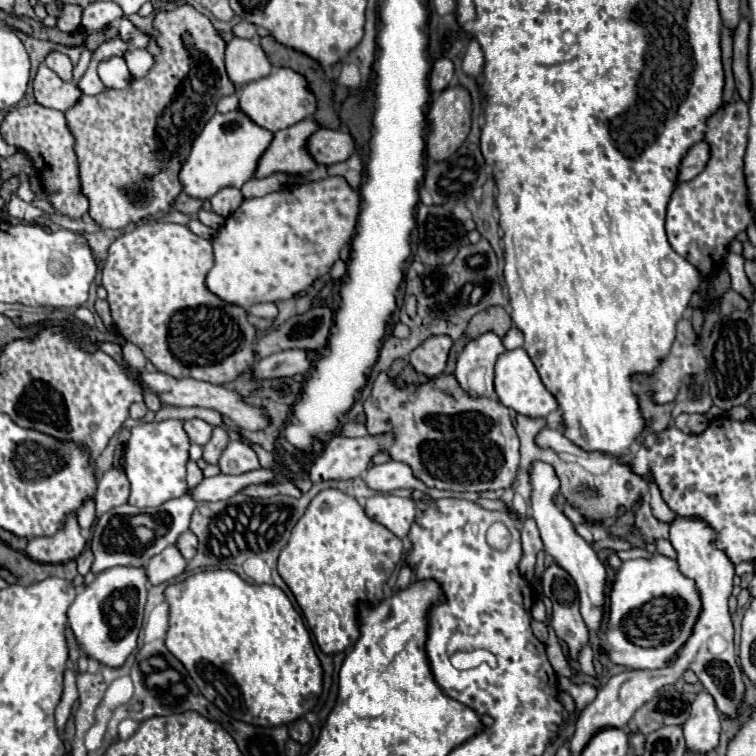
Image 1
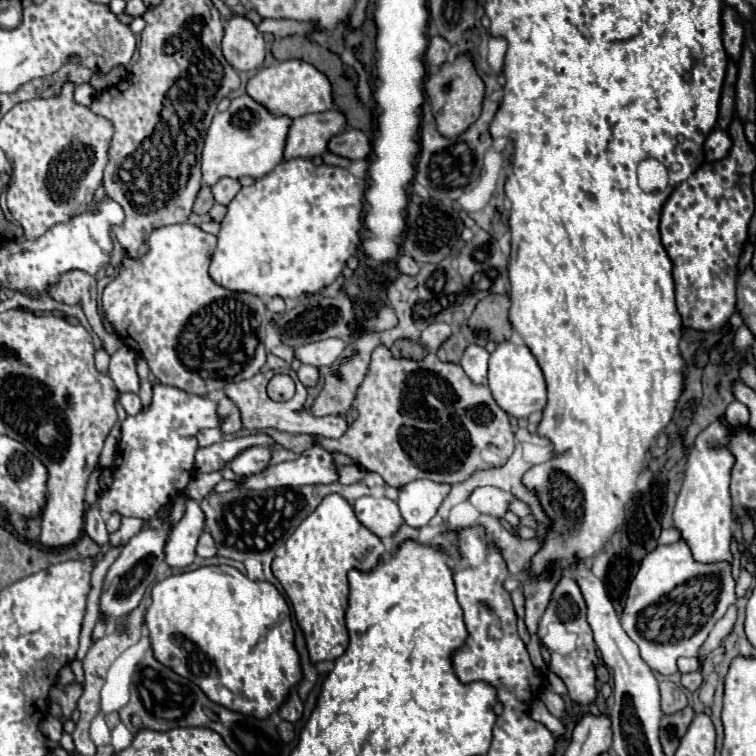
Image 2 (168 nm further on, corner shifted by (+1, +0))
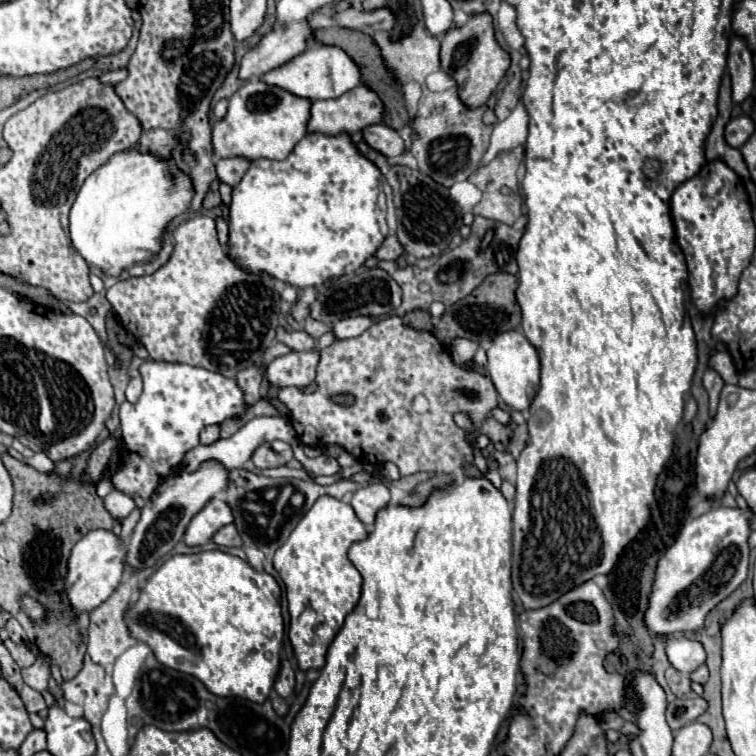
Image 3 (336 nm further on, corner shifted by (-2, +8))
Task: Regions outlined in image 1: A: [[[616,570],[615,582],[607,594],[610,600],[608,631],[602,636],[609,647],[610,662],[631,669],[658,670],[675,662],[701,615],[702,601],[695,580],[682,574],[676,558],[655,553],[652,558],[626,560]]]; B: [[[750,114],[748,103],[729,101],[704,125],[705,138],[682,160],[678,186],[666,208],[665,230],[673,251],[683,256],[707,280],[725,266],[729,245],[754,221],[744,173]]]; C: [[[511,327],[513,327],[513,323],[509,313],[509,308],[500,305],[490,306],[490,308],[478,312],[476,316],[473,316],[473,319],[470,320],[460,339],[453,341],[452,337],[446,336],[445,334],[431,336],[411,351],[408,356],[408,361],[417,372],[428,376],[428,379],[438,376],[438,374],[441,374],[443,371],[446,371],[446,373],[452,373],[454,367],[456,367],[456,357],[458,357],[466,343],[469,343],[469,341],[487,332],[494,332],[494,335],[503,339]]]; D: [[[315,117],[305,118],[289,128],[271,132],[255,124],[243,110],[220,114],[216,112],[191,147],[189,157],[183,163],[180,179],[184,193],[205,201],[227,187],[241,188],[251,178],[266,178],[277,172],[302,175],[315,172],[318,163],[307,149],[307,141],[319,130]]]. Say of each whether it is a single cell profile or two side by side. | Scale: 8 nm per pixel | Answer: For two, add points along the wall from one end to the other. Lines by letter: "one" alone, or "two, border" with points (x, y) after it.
A: one
B: two, border (703, 141), (709, 147), (709, 158), (705, 167), (691, 179), (679, 182)
C: two, border (455, 341), (449, 348), (445, 363), (446, 370)
D: two, border (274, 132), (270, 144), (258, 159), (255, 170), (256, 176)

